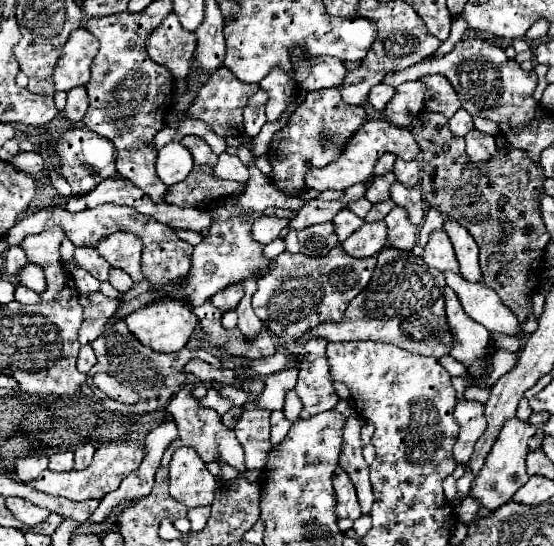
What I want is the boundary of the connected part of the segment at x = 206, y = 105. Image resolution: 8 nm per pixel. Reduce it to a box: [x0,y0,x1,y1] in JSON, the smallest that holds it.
[186,67,260,137]

